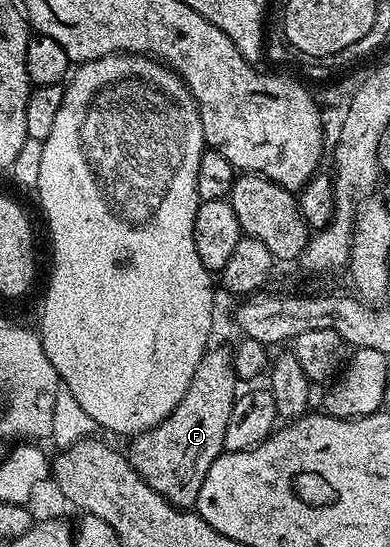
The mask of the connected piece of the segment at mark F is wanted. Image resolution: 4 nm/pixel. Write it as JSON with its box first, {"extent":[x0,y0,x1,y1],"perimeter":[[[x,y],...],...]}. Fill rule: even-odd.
{"extent":[129,348,236,511],"perimeter":[[[207,348],[180,403],[159,425],[137,434],[129,442],[130,466],[168,503],[183,511],[197,506],[208,467],[224,452],[224,431],[236,396],[234,358],[231,350]]]}

